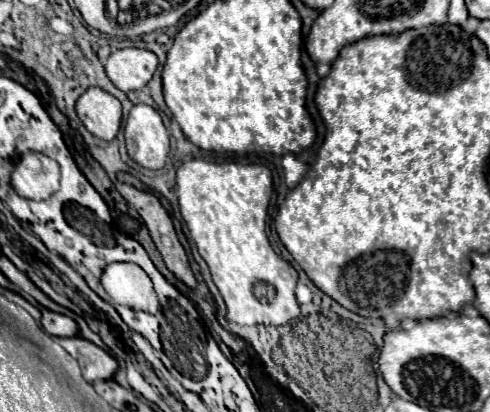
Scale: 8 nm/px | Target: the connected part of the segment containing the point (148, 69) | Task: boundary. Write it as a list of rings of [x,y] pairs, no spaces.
[[[118,49],[106,61],[106,75],[120,91],[138,91],[154,75],[158,57],[146,49]]]

